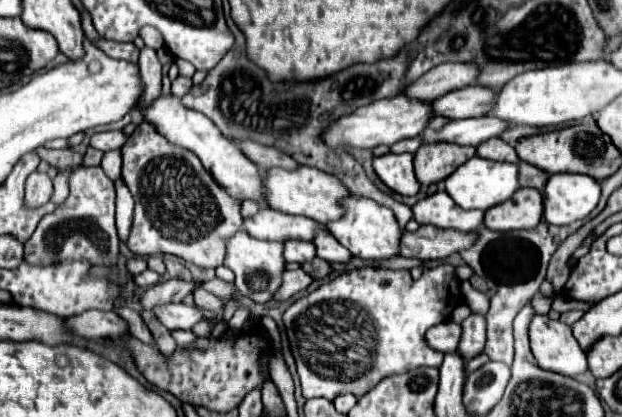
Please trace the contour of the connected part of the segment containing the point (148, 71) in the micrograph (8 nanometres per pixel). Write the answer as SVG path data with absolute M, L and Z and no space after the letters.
M144 48L140 52L140 75L144 84L144 96L140 100L140 104L136 106L138 110L150 106L162 92L162 77L160 77L160 62L156 58L156 50Z

